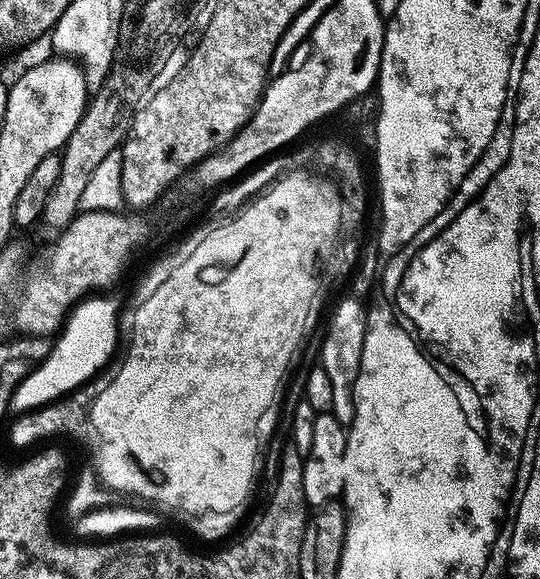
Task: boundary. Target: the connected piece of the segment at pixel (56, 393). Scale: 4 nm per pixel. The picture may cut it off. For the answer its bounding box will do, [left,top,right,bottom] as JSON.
[11,294,120,414]

